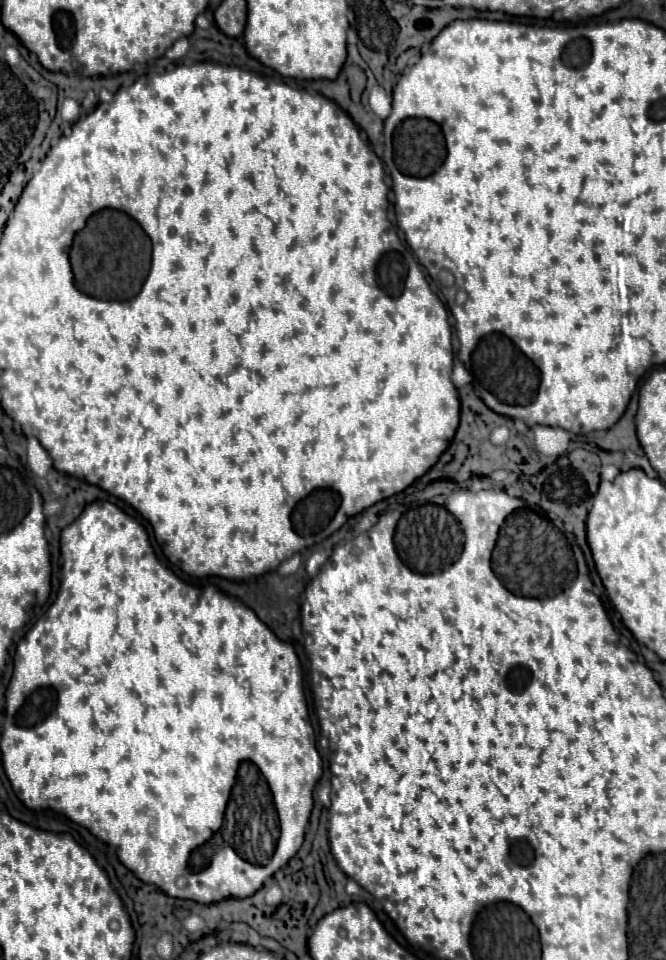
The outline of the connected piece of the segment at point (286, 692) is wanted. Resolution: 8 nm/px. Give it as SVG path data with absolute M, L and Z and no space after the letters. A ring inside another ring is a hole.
M89 504L73 524L63 528L61 554L63 582L59 596L47 610L47 614L19 642L13 658L13 676L6 691L1 752L3 768L7 778L11 780L13 790L17 792L19 800L29 808L51 808L59 814L65 814L73 822L87 826L97 838L107 844L113 844L117 848L119 860L143 882L157 884L165 894L173 898L187 898L201 904L209 904L227 896L253 896L263 886L265 878L273 876L301 848L313 809L313 790L323 774L323 762L303 696L301 665L293 646L281 642L245 604L223 594L215 586L199 590L197 586L187 584L173 570L163 566L153 552L147 530L133 516L123 512L117 504ZM199 848L203 852L211 852L211 858L205 854L201 856L205 860L193 860L193 852Z

